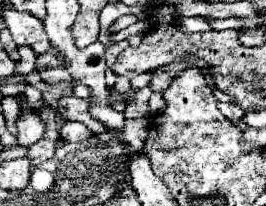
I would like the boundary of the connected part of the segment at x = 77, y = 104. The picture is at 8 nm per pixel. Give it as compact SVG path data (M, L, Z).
M65 95L59 99L57 103L59 113L67 119L67 121L81 121L85 123L93 133L105 133L107 127L105 123L97 123L97 119L93 119L89 115L89 101L87 99L79 99L75 95Z

